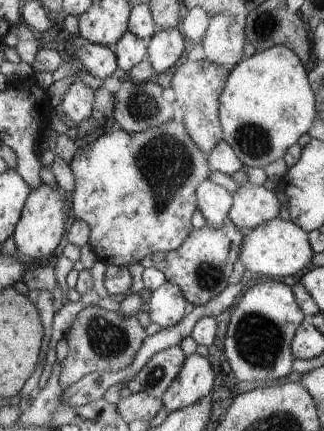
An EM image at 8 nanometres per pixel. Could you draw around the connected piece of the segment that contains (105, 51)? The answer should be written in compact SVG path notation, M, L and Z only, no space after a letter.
M86 43L76 48L78 63L94 77L110 77L118 67L116 56L110 46Z

